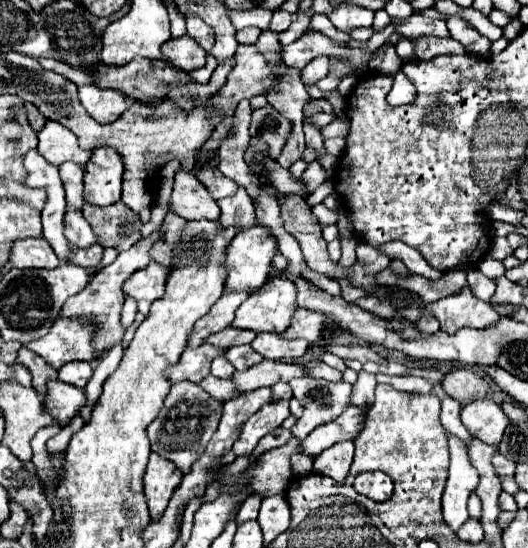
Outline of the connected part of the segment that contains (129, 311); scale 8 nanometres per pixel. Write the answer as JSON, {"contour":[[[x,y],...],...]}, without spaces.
{"contour":[[[126,298],[126,302],[124,302],[124,310],[122,310],[122,324],[124,326],[130,326],[132,322],[134,322],[134,316],[136,316],[136,304],[134,304],[134,300],[132,298]]]}

